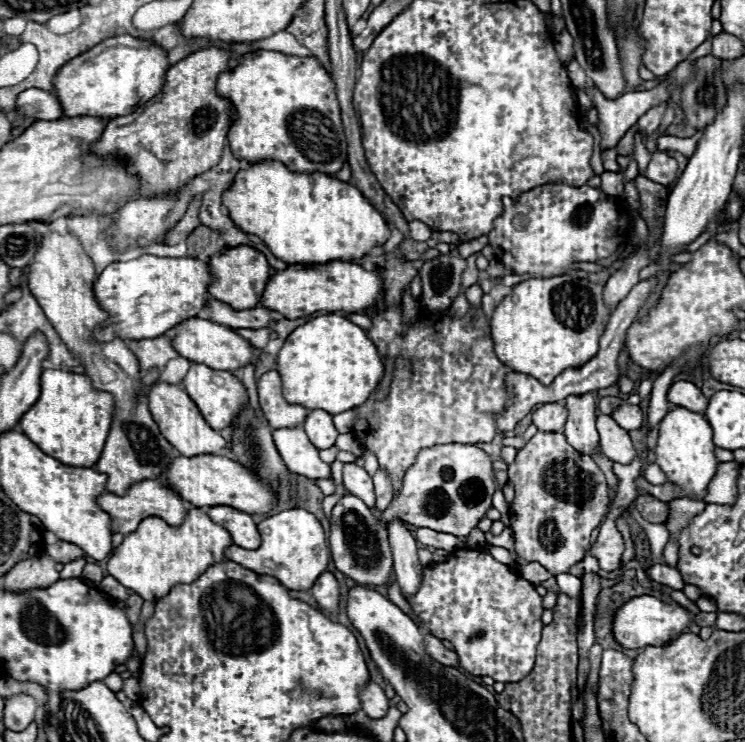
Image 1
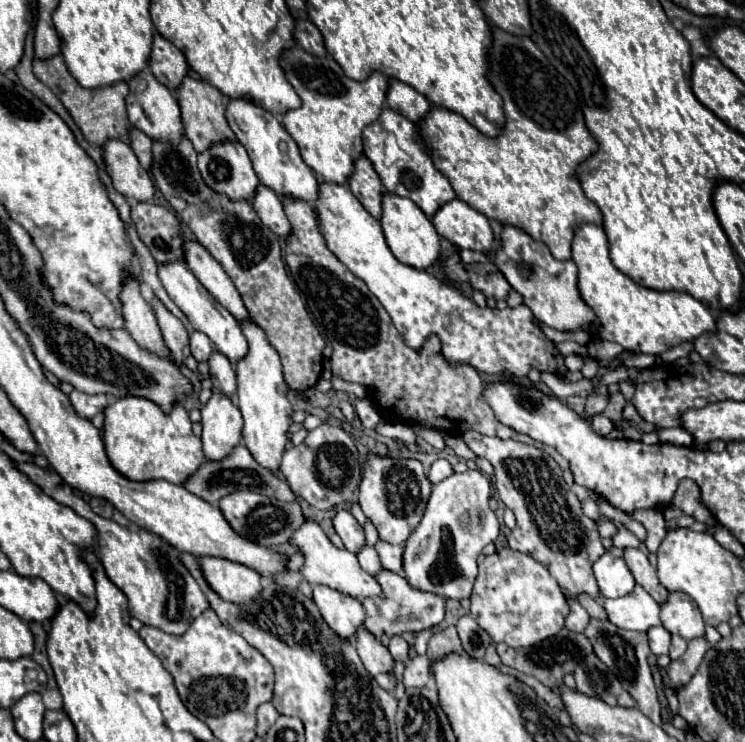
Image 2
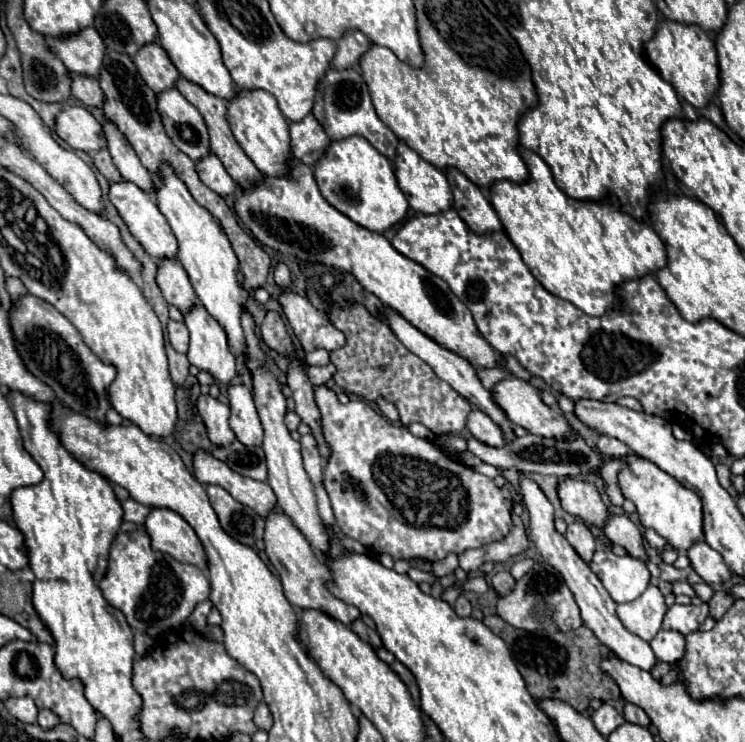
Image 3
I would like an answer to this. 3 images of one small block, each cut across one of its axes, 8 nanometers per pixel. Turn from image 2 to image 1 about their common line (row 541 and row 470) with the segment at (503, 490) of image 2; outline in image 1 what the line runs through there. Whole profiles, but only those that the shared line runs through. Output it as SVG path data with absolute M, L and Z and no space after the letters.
M536 432L532 440L518 452L516 460L508 466L508 478L516 488L516 498L510 504L510 528L516 540L516 554L528 562L540 562L554 576L560 572L570 572L570 568L580 562L590 548L590 534L608 512L610 496L608 484L602 470L590 456L574 450L564 434L558 432Z

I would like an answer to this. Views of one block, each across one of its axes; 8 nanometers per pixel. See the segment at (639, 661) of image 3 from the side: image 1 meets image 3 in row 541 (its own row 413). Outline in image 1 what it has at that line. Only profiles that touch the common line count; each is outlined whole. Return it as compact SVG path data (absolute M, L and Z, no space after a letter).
M552 402L532 412L532 424L538 430L560 430L562 432L566 424L566 416L568 416L566 406Z

